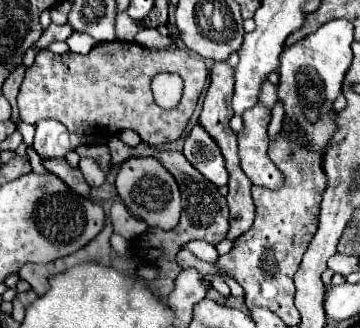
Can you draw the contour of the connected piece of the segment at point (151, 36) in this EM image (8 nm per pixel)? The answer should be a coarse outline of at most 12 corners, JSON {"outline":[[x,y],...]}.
{"outline":[[142,28],[136,44],[150,50],[164,50],[172,44],[170,36],[157,29]]}

